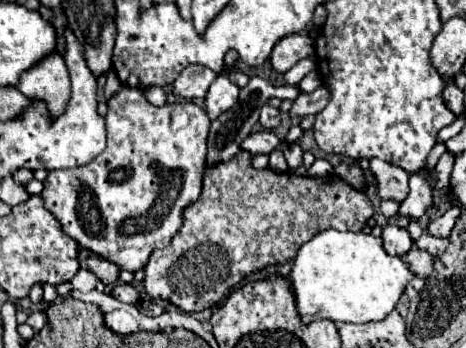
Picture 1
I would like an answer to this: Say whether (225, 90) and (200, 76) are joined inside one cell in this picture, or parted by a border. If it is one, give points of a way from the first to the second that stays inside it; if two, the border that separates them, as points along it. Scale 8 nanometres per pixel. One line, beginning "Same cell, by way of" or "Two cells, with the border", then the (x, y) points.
Two cells, with the border (205, 98), (207, 91), (211, 86), (211, 83), (217, 78), (217, 74)

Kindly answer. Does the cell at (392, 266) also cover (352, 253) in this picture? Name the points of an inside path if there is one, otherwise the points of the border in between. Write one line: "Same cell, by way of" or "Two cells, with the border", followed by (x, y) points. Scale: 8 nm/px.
Same cell, by way of (366, 265)

